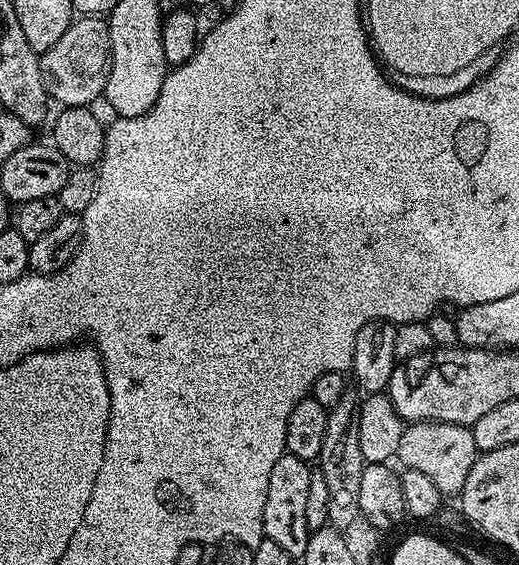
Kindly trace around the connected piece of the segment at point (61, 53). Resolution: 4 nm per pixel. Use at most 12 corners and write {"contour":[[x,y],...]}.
{"contour":[[78,17],[40,55],[44,89],[65,107],[103,98],[110,25]]}

